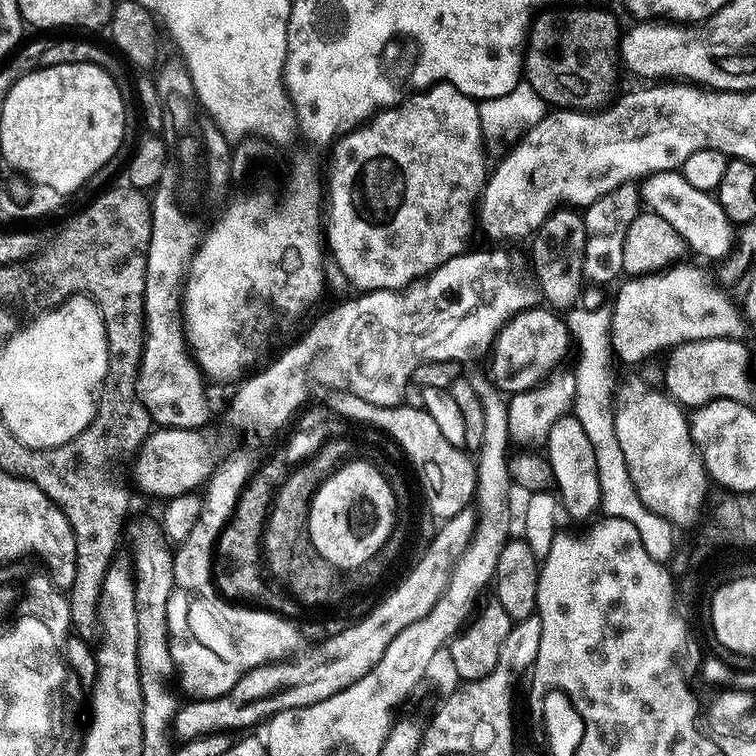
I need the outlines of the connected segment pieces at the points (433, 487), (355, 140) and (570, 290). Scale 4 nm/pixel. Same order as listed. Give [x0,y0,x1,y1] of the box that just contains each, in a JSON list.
[[330,391,476,521],[326,82,486,293],[531,206,587,310]]

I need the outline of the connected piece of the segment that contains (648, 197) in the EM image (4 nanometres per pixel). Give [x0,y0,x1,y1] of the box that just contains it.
[640,169,734,260]

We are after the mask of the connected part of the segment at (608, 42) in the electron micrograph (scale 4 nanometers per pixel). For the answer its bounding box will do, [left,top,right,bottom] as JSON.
[522,8,622,110]

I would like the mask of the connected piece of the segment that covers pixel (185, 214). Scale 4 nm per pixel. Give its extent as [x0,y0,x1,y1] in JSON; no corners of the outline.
[136,63,233,428]

